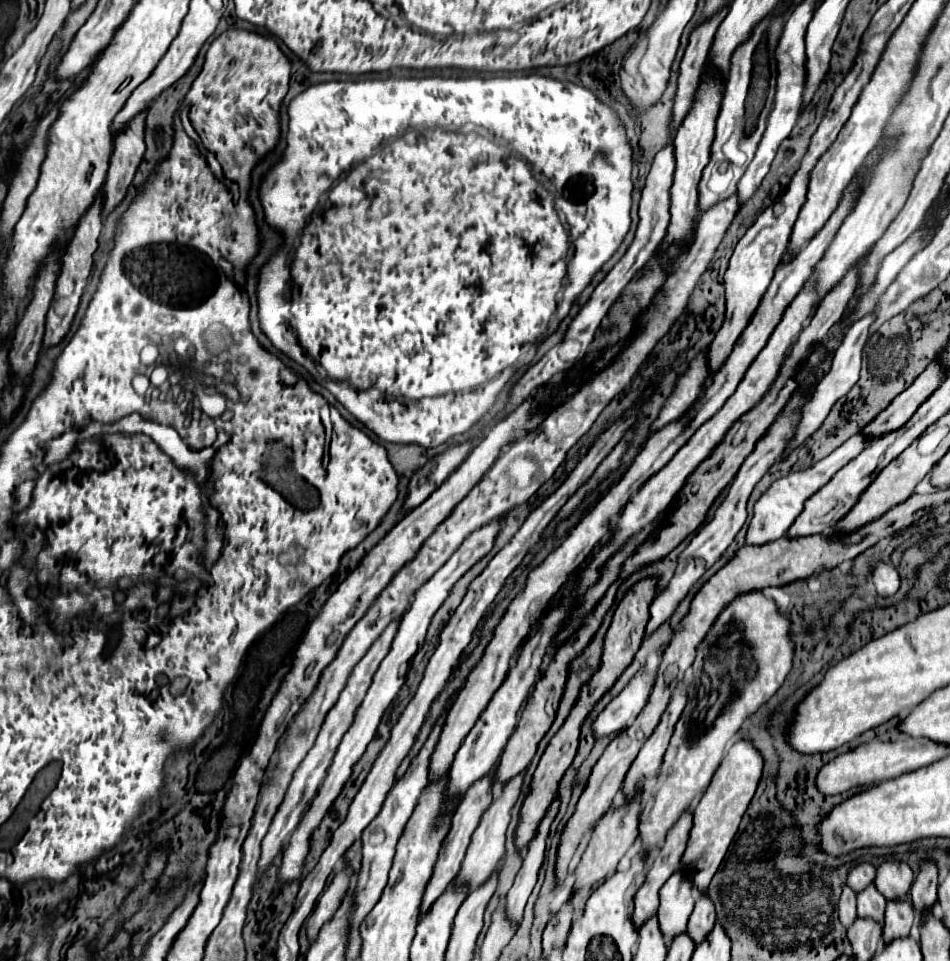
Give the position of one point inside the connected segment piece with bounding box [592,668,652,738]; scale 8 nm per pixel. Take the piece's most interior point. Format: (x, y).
(626, 706)

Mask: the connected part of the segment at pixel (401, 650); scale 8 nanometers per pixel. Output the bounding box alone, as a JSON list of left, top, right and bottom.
[280,520,500,882]

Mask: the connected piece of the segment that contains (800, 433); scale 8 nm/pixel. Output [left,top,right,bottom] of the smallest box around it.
[786,312,876,452]

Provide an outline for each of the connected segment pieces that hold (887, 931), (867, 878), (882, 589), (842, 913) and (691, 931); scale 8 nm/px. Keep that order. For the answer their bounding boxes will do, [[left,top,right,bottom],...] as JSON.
[[884,900,916,944],[848,864,876,892],[870,560,900,596],[838,886,858,928],[688,894,716,944]]

